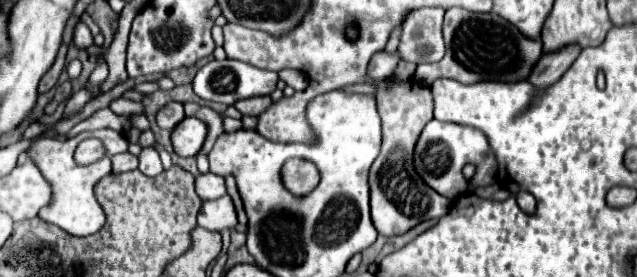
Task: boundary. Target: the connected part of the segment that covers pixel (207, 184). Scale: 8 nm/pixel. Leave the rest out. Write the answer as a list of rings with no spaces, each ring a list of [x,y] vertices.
[[[212,172],[196,176],[196,194],[198,194],[202,200],[212,200],[212,198],[224,196],[224,194],[226,194],[224,178],[222,178],[222,176],[216,176],[216,174],[212,174]]]

